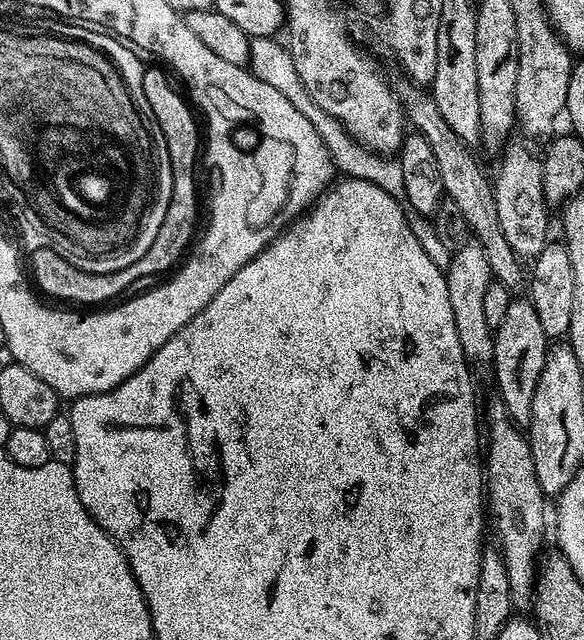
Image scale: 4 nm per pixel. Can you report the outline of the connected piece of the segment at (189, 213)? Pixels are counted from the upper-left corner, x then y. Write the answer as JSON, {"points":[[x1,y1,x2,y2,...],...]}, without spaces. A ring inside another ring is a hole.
{"points":[[146,69,145,75,141,79,143,80,143,96,147,96,147,104,151,104,151,112,163,132,163,140,167,140,167,156,171,156,173,195,171,204,167,208,167,216,163,216,163,225,159,227,155,240,151,240,151,248,147,248,145,253,140,254,127,268,110,274,83,272,79,268,75,268,75,264,63,260,63,256,59,256,52,246,37,246,34,254,30,256,29,262,27,258,27,266,31,271,31,278,36,289,46,299,62,298,65,301,62,303,65,304,82,302,85,305,82,307,97,308,102,304,109,304,120,299,126,293,124,290,128,286,135,285,140,278,149,278,152,274,162,273,161,275,164,275,166,272,172,271,186,257,187,251,194,241,195,231,198,229,196,166,197,162,199,166,199,122,198,119,197,122,193,119,194,111,191,109,190,103,186,101,183,94,183,99,181,99,180,92,169,83,170,75,164,69,161,70]]}

